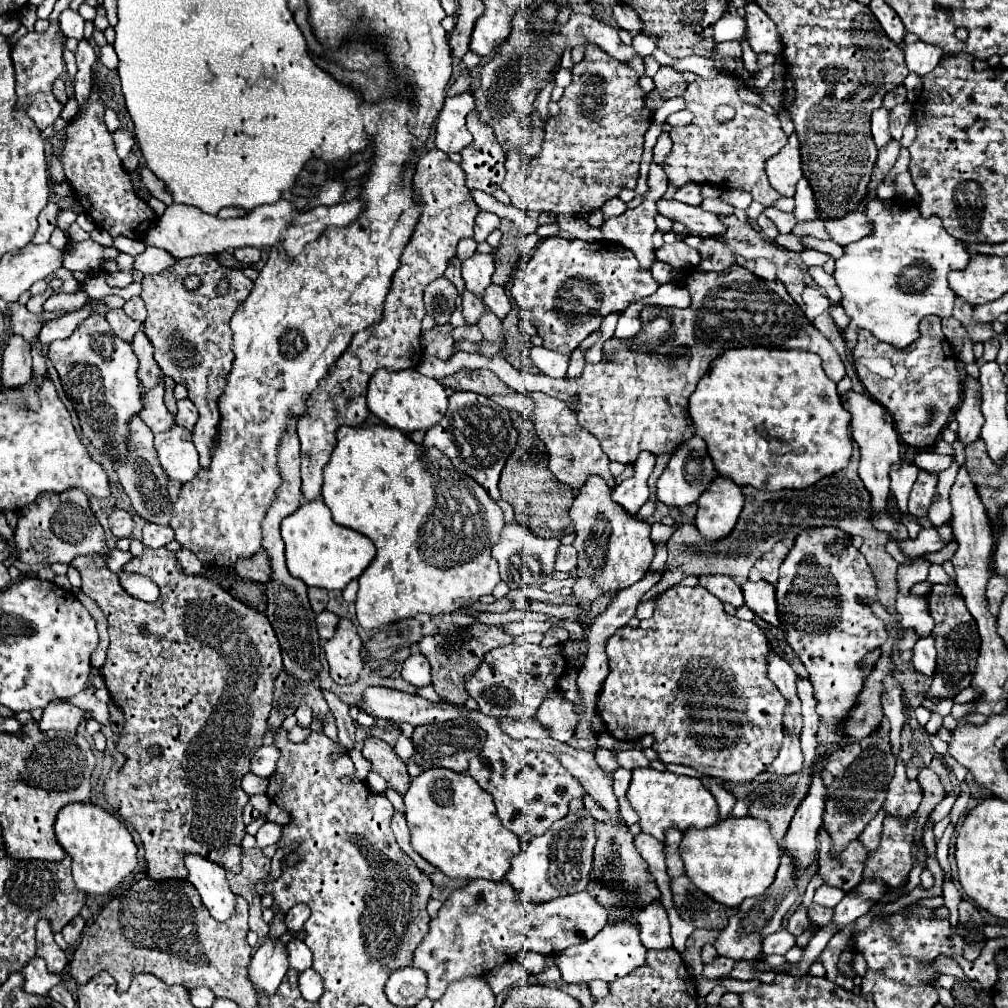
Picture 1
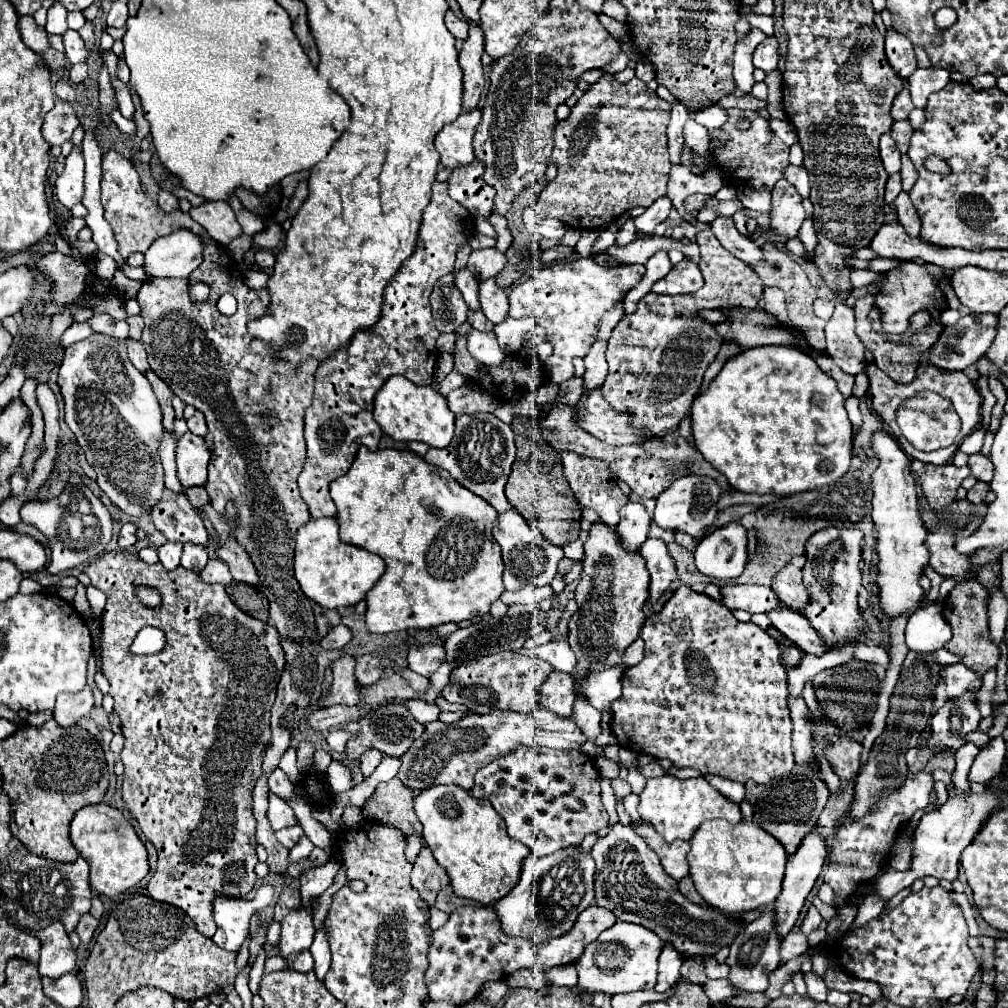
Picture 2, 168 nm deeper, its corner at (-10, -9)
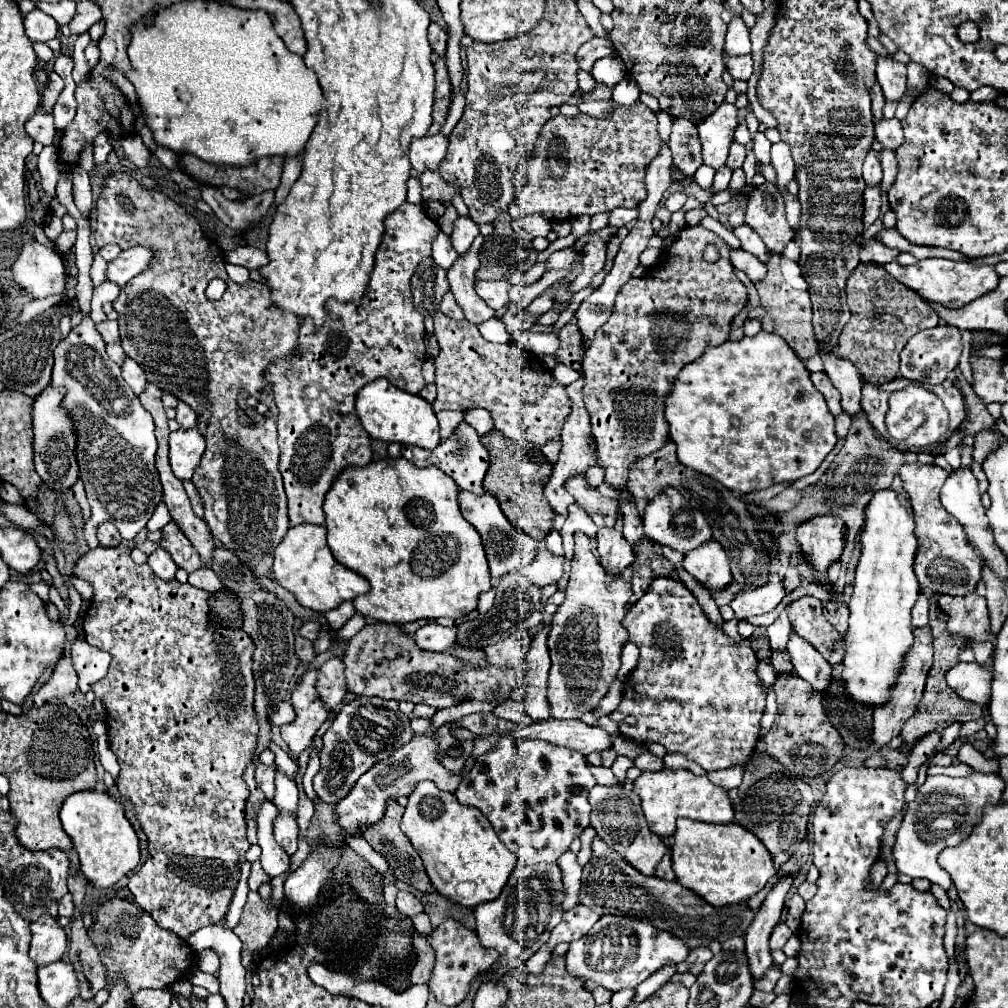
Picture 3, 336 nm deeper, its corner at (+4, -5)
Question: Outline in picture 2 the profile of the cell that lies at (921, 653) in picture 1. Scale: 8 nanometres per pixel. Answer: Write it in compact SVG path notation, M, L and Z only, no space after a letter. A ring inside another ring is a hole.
M953 664L953 666L945 666L943 672L943 682L945 682L945 692L949 698L961 696L965 692L977 692L983 684L983 678L977 676L971 668L967 668L965 664Z

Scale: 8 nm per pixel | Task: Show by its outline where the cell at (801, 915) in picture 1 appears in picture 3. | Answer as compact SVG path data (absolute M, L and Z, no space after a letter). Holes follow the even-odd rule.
M793 894L793 896L791 896L789 906L787 906L787 912L789 912L789 916L793 916L793 918L801 918L801 914L805 912L805 902L803 902L803 898L801 898L799 894Z

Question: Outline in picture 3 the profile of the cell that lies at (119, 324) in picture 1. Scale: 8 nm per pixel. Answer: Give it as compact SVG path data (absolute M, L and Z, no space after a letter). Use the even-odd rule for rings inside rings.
M125 358L121 370L123 370L125 382L133 388L133 392L141 394L143 388L145 388L145 384L147 384L147 378L145 378L145 372L139 368L139 364L135 360L131 360L131 358Z

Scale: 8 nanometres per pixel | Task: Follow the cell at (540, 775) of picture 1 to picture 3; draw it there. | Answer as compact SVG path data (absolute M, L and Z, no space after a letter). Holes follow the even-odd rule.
M505 736L497 748L475 760L469 774L461 780L455 796L461 804L475 806L489 818L501 842L517 856L521 864L539 864L555 862L569 850L571 840L589 826L591 804L587 794L595 784L597 782L585 764L585 756L579 752L545 744L543 740L517 740L513 736Z

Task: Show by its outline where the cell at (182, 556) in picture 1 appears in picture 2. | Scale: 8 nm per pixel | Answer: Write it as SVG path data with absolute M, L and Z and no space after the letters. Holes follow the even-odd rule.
M209 560L205 570L199 576L207 584L223 584L223 586L227 586L231 582L231 574L227 572L227 566L221 560Z

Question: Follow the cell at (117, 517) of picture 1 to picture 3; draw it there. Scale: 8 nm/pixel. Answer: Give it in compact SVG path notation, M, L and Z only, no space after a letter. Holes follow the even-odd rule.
M103 522L97 528L97 538L101 546L117 546L121 542L121 534L117 532L117 528L111 522Z

